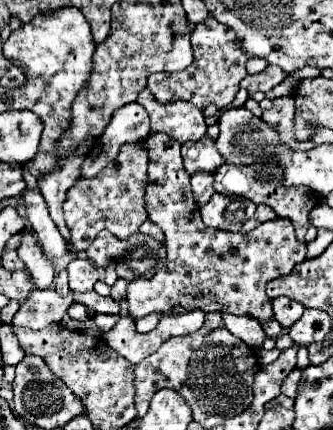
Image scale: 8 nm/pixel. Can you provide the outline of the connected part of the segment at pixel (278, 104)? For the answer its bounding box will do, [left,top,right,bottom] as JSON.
[262,97,316,151]

